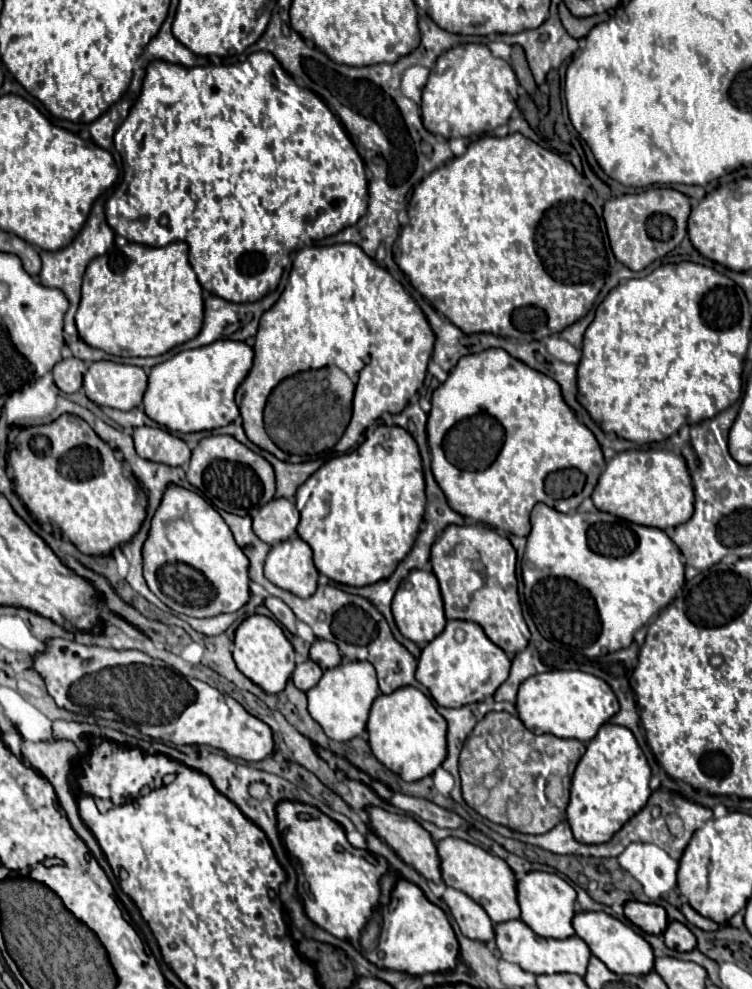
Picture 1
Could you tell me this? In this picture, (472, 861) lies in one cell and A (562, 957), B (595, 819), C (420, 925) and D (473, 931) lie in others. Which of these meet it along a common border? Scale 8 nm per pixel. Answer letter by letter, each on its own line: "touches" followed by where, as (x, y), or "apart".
A: touches (507, 920)
B: apart
C: apart
D: touches (474, 901)

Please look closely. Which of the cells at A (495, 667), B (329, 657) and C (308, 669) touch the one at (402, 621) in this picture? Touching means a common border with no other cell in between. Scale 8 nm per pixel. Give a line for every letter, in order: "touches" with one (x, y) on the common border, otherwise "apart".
A: touches (436, 635)
B: apart
C: apart

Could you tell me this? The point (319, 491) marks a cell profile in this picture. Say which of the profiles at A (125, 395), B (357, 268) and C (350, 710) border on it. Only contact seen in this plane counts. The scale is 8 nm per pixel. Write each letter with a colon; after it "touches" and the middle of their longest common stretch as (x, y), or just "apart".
A: apart
B: touches (358, 445)
C: apart

